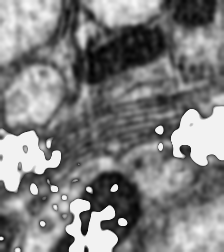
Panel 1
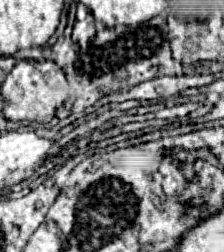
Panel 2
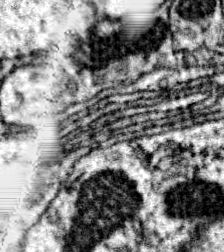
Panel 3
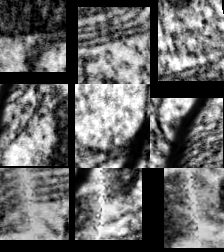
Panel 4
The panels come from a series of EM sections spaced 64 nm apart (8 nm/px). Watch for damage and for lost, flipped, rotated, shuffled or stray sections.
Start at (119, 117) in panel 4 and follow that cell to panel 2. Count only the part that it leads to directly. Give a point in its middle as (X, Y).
(20, 9)

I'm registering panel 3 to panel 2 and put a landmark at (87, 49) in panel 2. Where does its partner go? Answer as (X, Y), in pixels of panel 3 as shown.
(87, 42)

